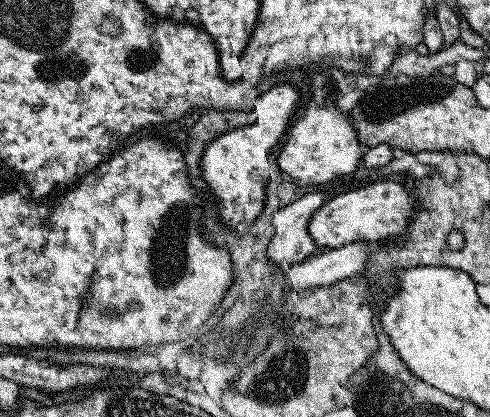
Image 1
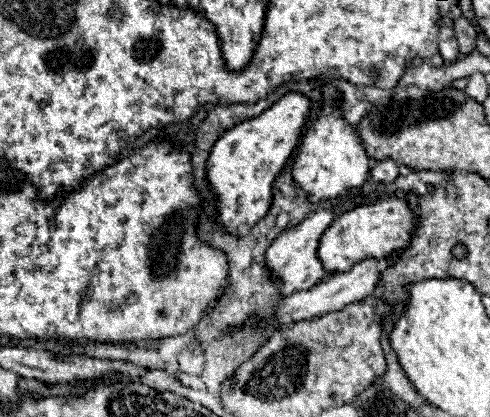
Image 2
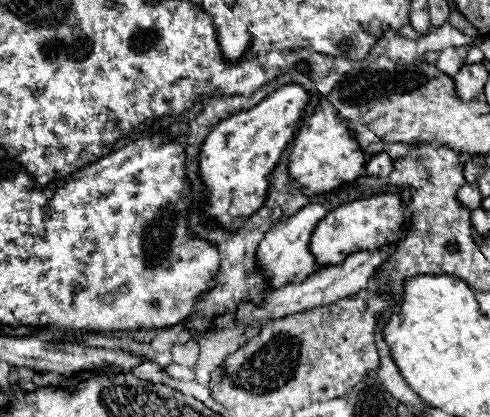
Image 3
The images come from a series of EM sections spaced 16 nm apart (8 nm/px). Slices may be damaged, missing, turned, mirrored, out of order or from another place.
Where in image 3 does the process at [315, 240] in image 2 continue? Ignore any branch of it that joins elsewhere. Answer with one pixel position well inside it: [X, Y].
[285, 255]

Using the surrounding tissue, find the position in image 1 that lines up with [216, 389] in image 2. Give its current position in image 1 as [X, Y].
[215, 393]

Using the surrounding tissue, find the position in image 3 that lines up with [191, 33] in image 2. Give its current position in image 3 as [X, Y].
[187, 24]

